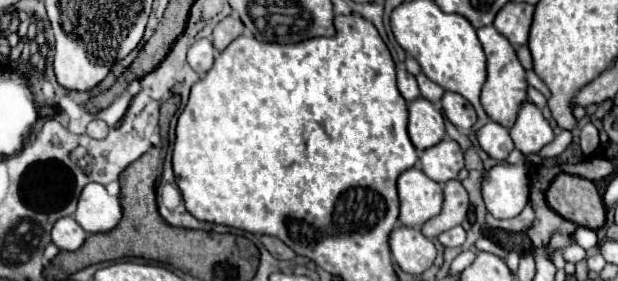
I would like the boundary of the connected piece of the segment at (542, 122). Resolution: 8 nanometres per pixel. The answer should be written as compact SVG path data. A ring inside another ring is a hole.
M525 102L519 110L515 126L511 128L511 138L515 142L515 148L521 154L529 156L551 144L555 140L555 134L541 110L533 102Z

